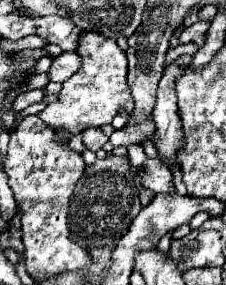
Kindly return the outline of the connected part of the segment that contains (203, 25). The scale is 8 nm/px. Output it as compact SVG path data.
M199 20L194 25L184 30L179 36L180 44L194 43L202 47L205 43L205 34L207 33L210 25L209 22Z

